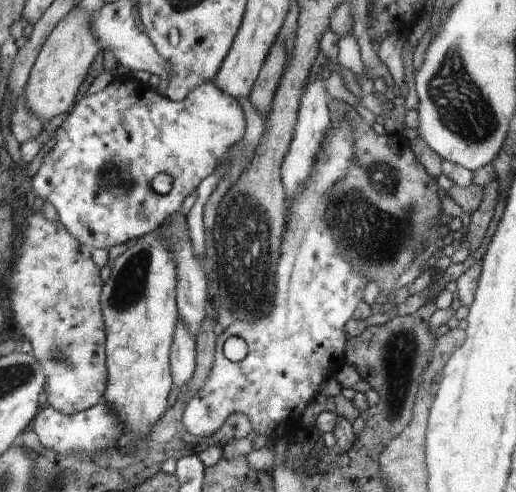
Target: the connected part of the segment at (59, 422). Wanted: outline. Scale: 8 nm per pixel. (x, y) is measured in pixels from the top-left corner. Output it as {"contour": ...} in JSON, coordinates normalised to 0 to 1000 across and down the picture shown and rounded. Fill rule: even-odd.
{"contour":[[[202,811],[176,831],[165,831],[145,843],[126,843],[103,827],[83,825],[70,854],[64,856],[60,872],[72,882],[76,896],[89,913],[99,913],[114,925],[165,925],[165,921],[192,921],[203,909],[219,909],[227,904],[227,892],[238,884],[238,868],[227,852],[227,843],[211,831],[211,823]]]}

